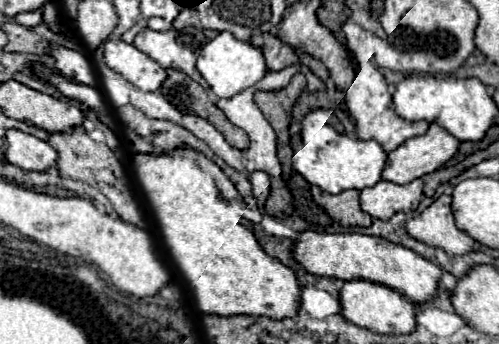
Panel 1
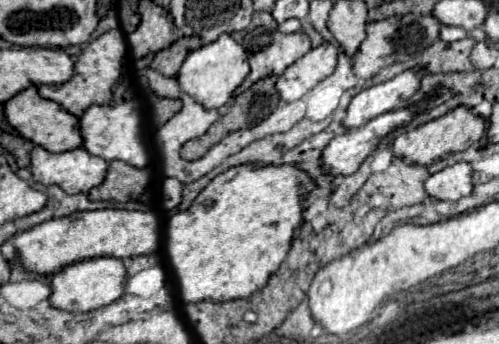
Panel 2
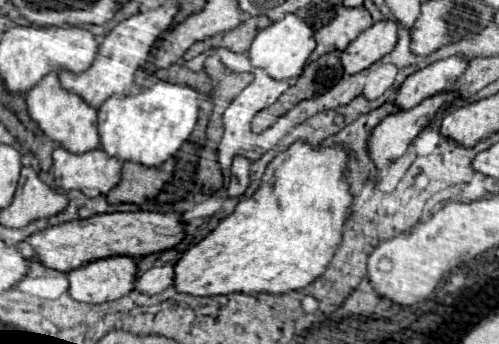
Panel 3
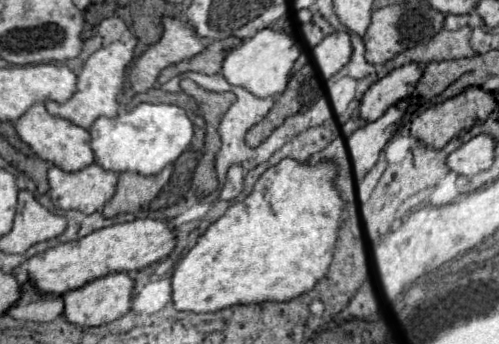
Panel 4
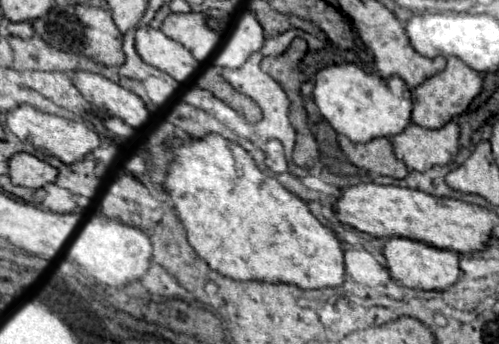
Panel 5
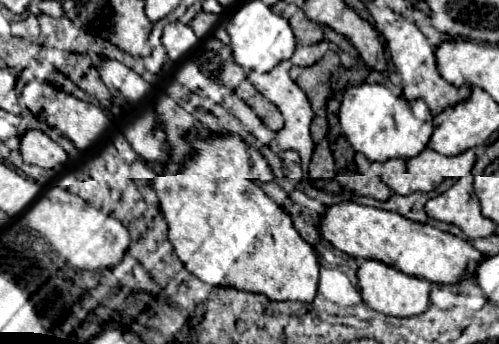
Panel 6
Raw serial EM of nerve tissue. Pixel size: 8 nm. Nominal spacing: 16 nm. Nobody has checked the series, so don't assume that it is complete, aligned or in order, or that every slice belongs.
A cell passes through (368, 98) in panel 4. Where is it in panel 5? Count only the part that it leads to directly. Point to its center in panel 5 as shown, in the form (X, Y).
(103, 97)

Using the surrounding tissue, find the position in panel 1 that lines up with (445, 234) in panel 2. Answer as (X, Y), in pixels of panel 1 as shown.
(36, 206)

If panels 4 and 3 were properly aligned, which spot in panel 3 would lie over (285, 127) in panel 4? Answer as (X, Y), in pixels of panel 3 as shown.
(297, 111)

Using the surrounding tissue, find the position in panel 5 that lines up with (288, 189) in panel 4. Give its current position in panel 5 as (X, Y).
(216, 165)

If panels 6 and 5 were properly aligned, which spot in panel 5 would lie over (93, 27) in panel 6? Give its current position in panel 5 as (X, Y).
(65, 44)

